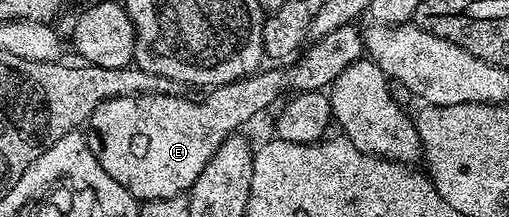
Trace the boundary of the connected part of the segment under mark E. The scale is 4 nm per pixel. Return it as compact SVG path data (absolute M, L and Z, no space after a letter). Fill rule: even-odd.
M347 23L312 41L316 43L309 42L308 52L297 63L289 62L285 71L261 70L246 75L235 83L209 90L205 99L183 99L180 93L107 99L94 109L86 124L90 153L138 201L183 196L198 181L198 173L206 169L222 141L237 134L240 126L259 111L266 110L283 87L289 87L292 93L324 91L331 88L342 69L357 63L365 49L361 30L355 27Z

